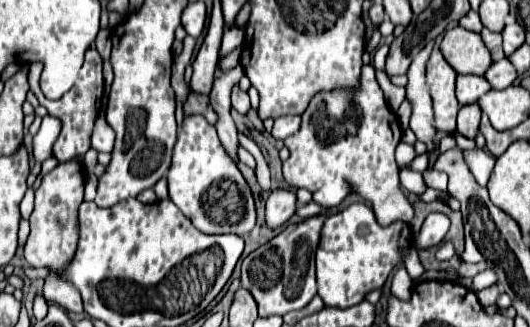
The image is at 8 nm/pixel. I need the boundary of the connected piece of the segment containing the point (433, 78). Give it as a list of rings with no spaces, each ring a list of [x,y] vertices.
[[[445,31],[436,38],[436,47],[430,55],[428,67],[426,67],[426,77],[428,77],[428,87],[432,93],[434,101],[434,123],[436,129],[444,133],[452,133],[456,127],[456,115],[460,111],[460,103],[456,99],[456,77],[458,73],[450,67],[450,63],[444,59],[440,51]]]

